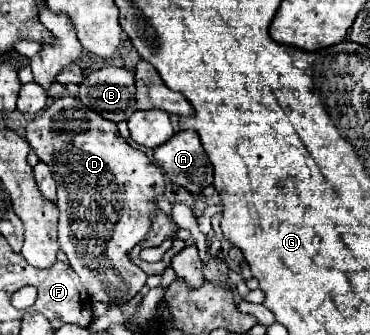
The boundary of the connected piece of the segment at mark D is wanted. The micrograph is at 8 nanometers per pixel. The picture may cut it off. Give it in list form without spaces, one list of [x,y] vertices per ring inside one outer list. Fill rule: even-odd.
[[[64,96],[58,98],[46,108],[42,114],[38,114],[34,120],[26,126],[26,140],[30,148],[36,152],[38,160],[48,164],[52,170],[52,176],[58,186],[58,244],[60,250],[68,256],[68,264],[72,270],[80,276],[82,286],[90,294],[94,302],[104,304],[124,304],[126,300],[132,300],[144,284],[146,274],[104,274],[106,268],[122,270],[124,262],[128,260],[128,250],[132,250],[150,230],[150,218],[152,212],[158,210],[152,204],[154,196],[164,194],[164,176],[156,164],[148,160],[148,156],[136,148],[132,148],[120,134],[116,124],[110,120],[98,116],[94,110],[86,108],[78,98]]]

